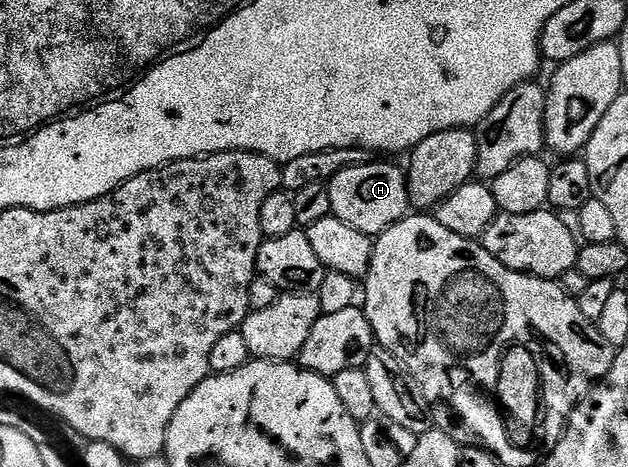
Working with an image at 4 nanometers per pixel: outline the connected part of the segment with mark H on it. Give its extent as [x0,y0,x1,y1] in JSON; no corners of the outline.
[327,162,409,238]

